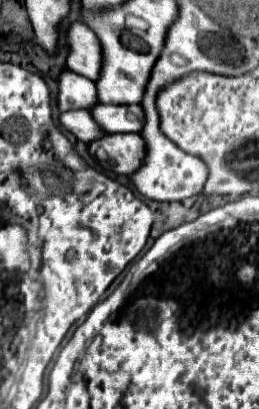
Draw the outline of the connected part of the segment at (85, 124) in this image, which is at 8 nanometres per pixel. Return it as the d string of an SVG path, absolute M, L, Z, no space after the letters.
M70 109L70 111L64 111L60 115L60 123L64 129L68 129L76 139L88 143L88 141L94 141L98 139L104 131L92 123L92 119L88 117L88 111L84 109Z

